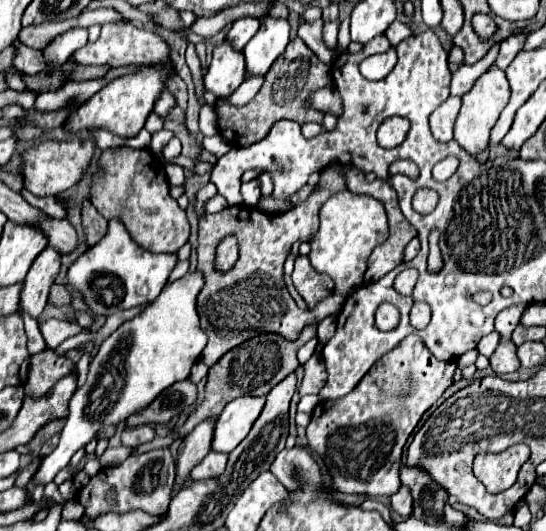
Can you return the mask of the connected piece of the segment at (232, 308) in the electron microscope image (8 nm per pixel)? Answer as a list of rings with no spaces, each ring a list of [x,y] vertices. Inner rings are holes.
[[[342,166],[324,168],[320,172],[320,182],[316,190],[308,196],[308,200],[300,206],[294,206],[286,212],[262,212],[258,208],[238,204],[238,206],[226,206],[218,214],[204,214],[200,218],[200,230],[198,230],[198,268],[206,272],[206,284],[202,292],[198,294],[198,316],[202,322],[202,330],[208,336],[208,344],[202,352],[202,362],[206,366],[216,364],[222,354],[226,354],[230,348],[246,342],[250,336],[258,332],[278,332],[290,340],[298,336],[302,326],[324,320],[326,316],[336,316],[344,304],[344,298],[336,292],[330,294],[326,300],[322,300],[315,309],[300,309],[292,296],[286,290],[284,284],[284,260],[288,258],[292,244],[306,242],[310,236],[318,232],[318,212],[322,204],[334,194],[346,190],[346,176]],[[236,236],[238,240],[238,260],[232,270],[220,272],[216,268],[216,246],[228,238]]]

